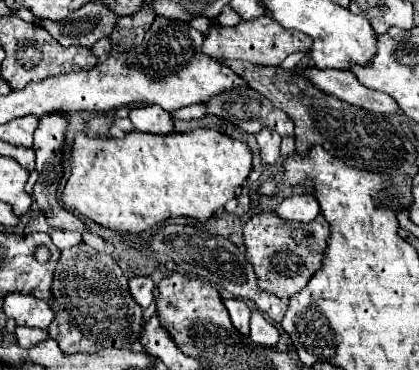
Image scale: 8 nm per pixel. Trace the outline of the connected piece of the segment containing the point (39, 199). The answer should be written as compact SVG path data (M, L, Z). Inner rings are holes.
M52 113L52 115L44 115L40 117L40 125L34 133L34 153L36 153L36 171L40 173L38 177L38 183L34 185L34 201L38 203L40 211L44 213L46 221L50 227L54 229L66 229L66 231L90 231L90 227L78 217L74 215L70 209L62 207L62 203L56 199L56 189L58 189L58 183L62 179L62 155L60 155L60 149L62 149L62 143L64 143L64 131L66 131L68 123L64 119L62 113Z

